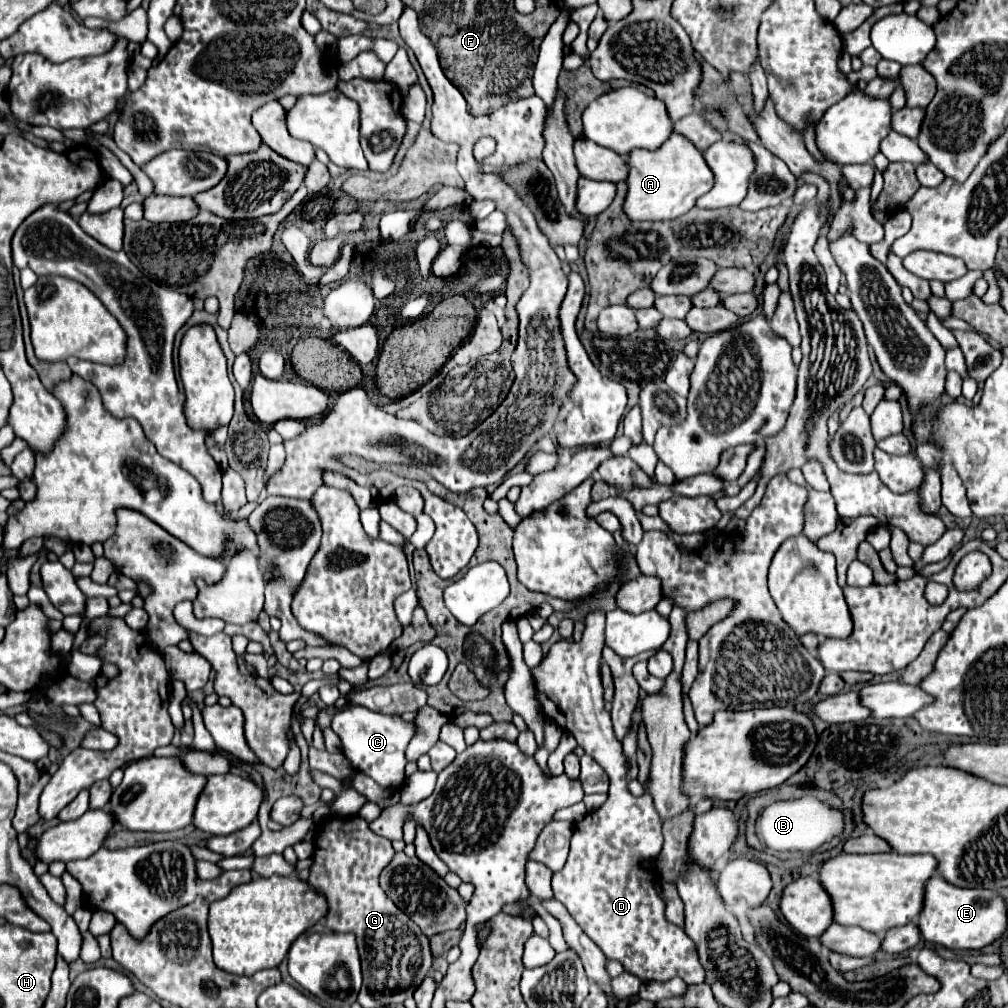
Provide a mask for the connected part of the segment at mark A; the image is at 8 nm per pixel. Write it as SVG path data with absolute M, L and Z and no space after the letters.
M672 133L670 139L656 151L634 149L628 159L628 167L630 175L626 179L628 195L624 211L632 221L676 219L690 211L696 205L696 199L714 185L714 173L710 171L704 153L678 133Z

